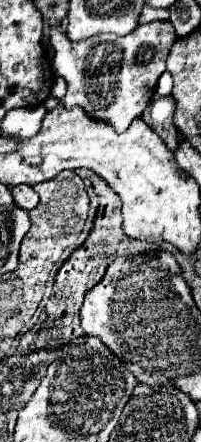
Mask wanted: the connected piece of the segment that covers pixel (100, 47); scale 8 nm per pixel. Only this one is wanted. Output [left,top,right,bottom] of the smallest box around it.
[50,21,176,133]

